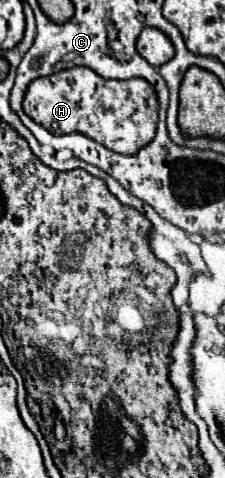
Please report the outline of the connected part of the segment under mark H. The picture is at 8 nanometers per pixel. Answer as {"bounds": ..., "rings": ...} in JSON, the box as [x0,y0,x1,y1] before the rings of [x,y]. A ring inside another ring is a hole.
{"bounds":[23,67,157,153],"rings":[[[73,67],[35,79],[23,99],[23,111],[49,133],[81,133],[117,153],[135,153],[155,137],[157,95],[145,79],[105,79],[89,67]]]}

